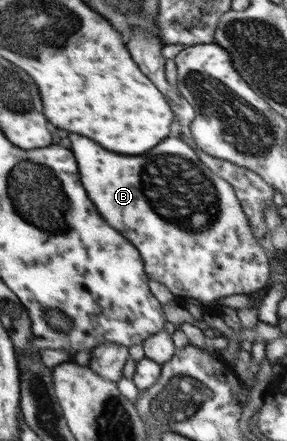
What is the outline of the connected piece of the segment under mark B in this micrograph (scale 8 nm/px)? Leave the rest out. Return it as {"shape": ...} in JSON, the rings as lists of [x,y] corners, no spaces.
{"shape":[[[71,133],[69,141],[71,151],[79,163],[81,183],[89,199],[95,203],[103,219],[139,250],[149,279],[168,287],[179,304],[205,306],[217,302],[221,297],[250,294],[267,285],[269,255],[266,248],[257,243],[233,187],[203,164],[187,143],[177,137],[167,137],[145,155],[133,157],[111,153],[83,135]]]}

